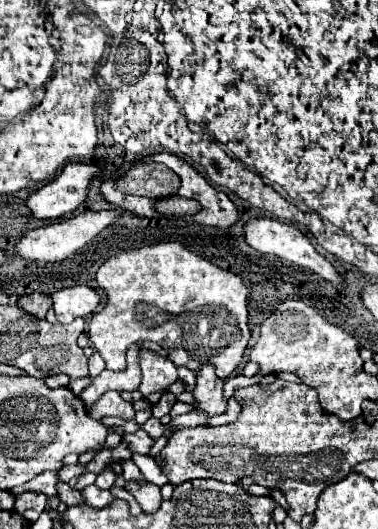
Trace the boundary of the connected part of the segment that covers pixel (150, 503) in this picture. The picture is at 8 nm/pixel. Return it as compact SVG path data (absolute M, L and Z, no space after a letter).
M127 483L127 487L129 487L131 495L139 501L139 505L141 505L141 509L145 513L155 513L161 507L163 497L161 497L161 489L157 485L151 485L151 483L147 483L147 485Z

